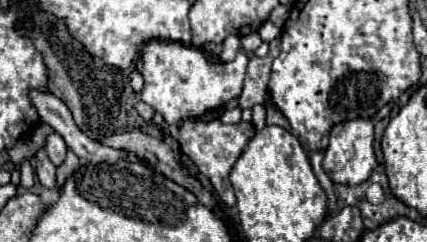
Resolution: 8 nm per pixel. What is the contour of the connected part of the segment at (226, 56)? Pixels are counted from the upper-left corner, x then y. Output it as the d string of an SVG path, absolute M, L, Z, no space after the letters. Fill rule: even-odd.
M229 36L225 42L223 42L223 52L221 52L221 60L223 62L231 62L235 58L235 54L239 52L241 48L241 42L237 36Z

